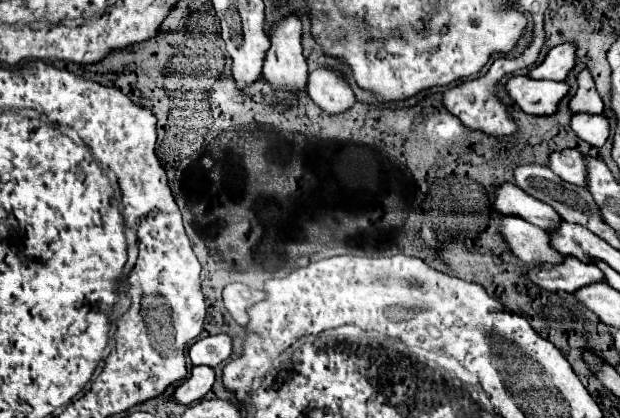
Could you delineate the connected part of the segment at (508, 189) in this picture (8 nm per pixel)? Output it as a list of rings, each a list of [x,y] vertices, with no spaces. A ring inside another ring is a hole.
[[[503,184],[497,188],[495,208],[505,216],[519,216],[547,232],[553,232],[563,222],[561,216],[541,200],[527,196],[519,186],[515,184]]]

